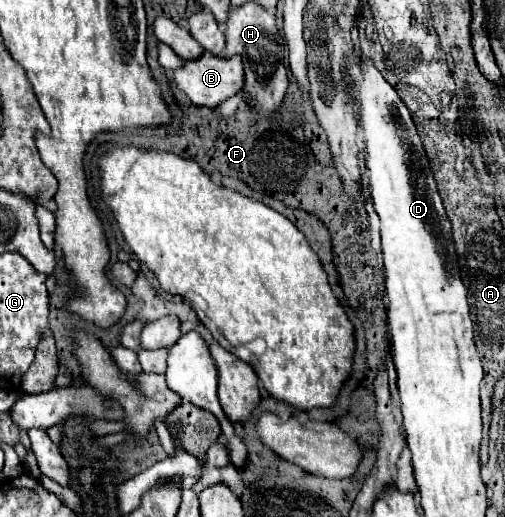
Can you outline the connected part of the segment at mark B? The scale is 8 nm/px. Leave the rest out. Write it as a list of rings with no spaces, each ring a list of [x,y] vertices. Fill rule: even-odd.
[[[204,51],[198,59],[192,61],[184,61],[182,67],[172,71],[172,81],[176,83],[176,87],[188,95],[188,99],[194,105],[202,105],[202,107],[216,107],[218,103],[230,99],[232,95],[242,91],[242,59],[238,59],[238,55],[224,59],[224,57],[216,57],[208,51]]]

